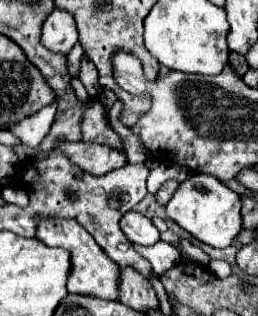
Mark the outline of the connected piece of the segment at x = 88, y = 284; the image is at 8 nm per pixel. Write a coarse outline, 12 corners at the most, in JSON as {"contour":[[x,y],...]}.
{"contour":[[40,220],[36,238],[66,248],[68,292],[118,298],[120,266],[76,220]]}

